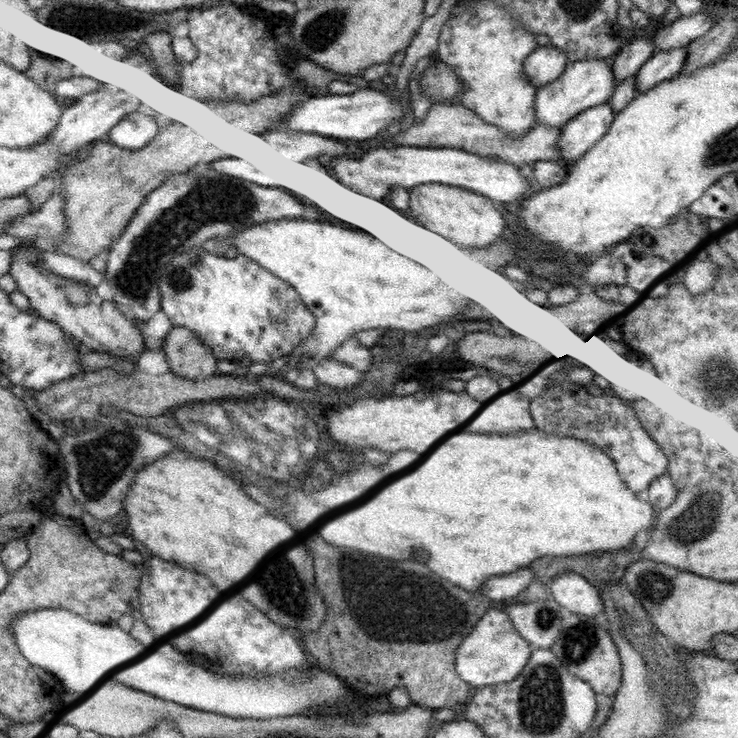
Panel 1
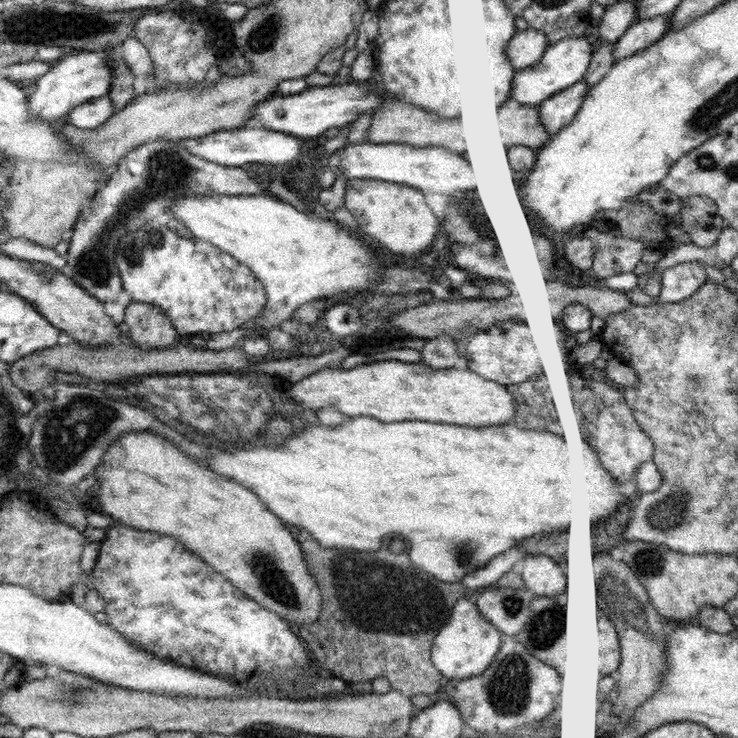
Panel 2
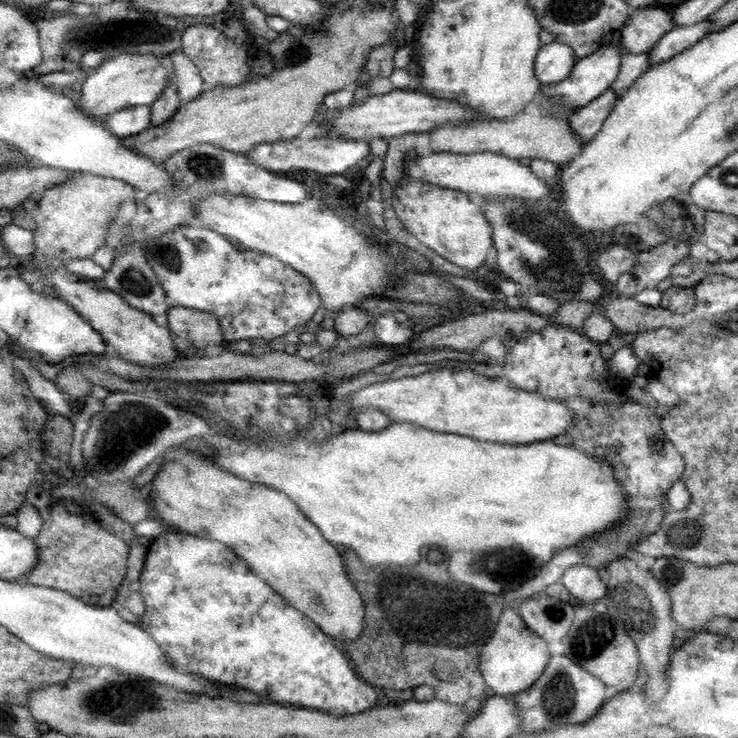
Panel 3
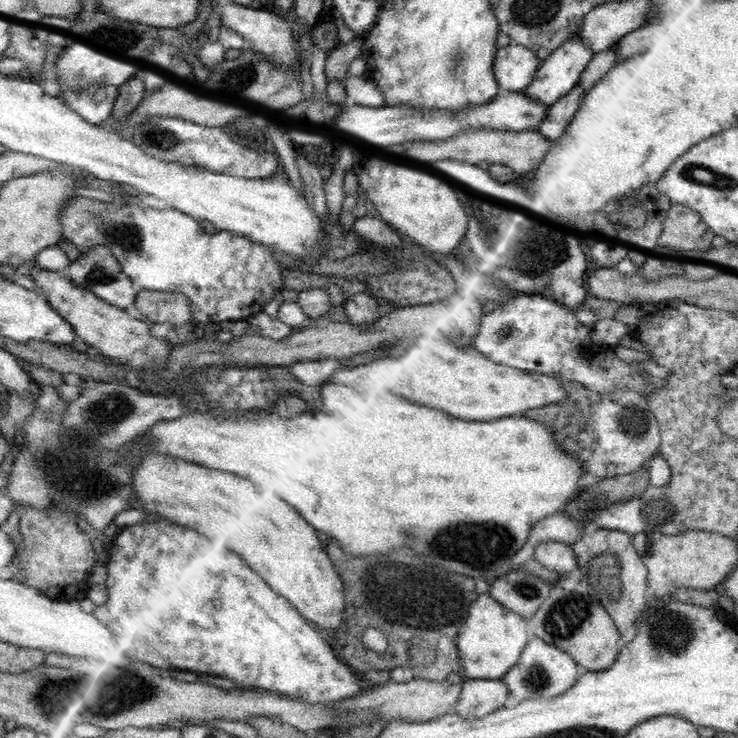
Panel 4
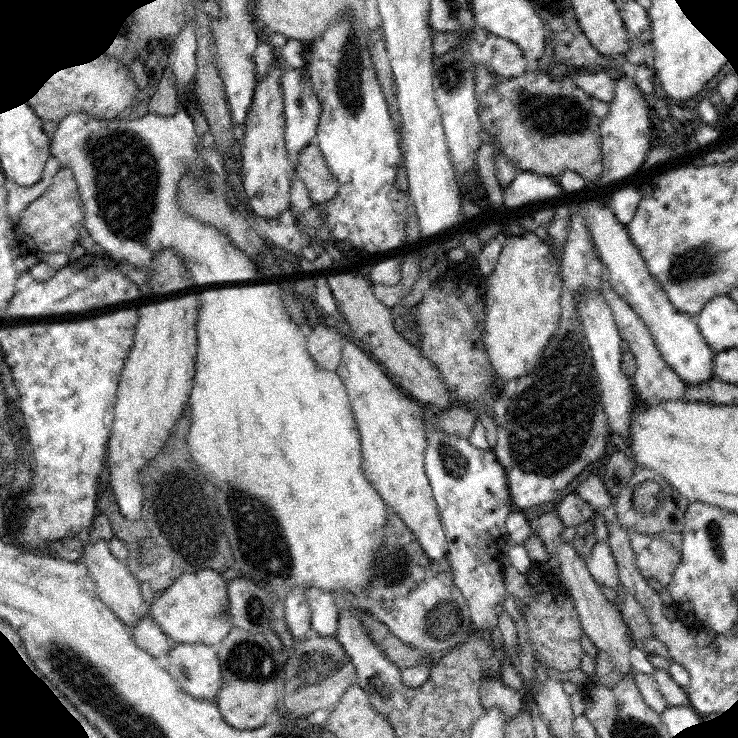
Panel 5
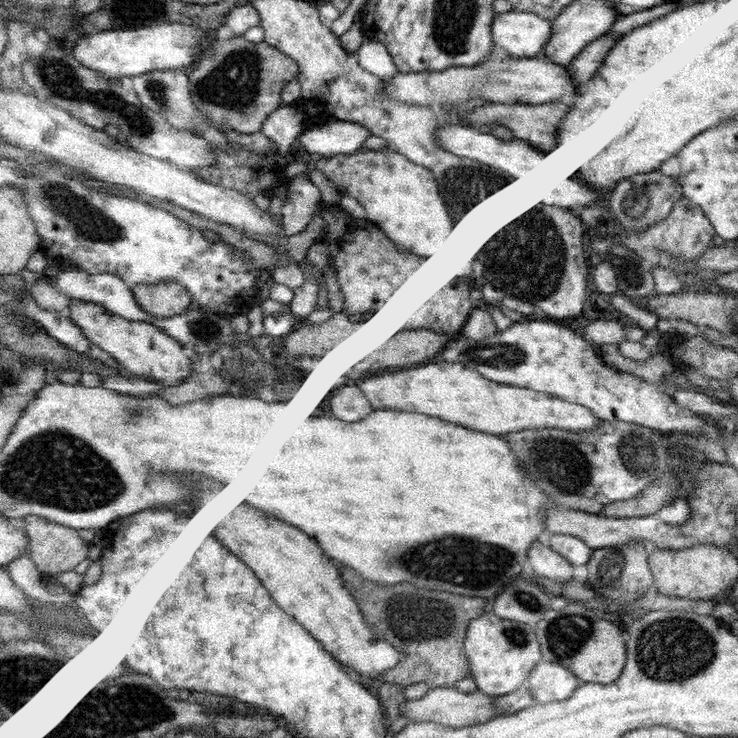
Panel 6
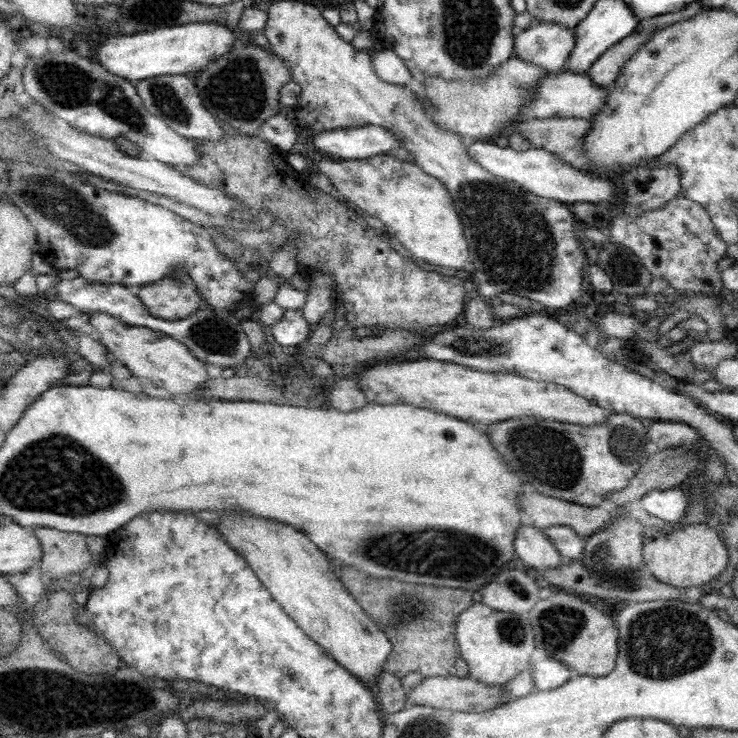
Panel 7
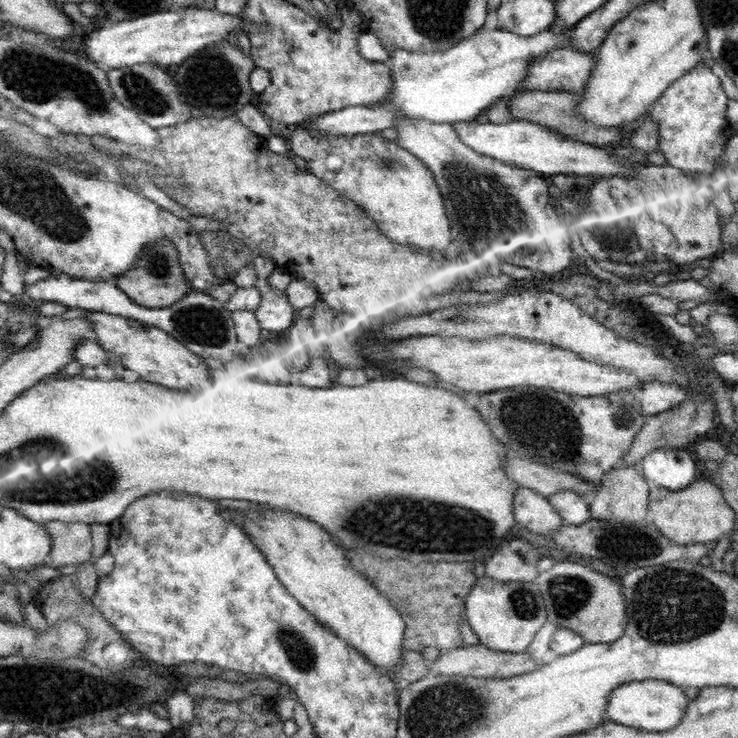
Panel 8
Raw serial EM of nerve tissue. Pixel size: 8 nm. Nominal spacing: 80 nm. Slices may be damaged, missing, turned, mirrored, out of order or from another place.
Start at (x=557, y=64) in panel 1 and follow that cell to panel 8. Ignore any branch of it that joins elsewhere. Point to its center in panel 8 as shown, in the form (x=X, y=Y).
(x=528, y=13)

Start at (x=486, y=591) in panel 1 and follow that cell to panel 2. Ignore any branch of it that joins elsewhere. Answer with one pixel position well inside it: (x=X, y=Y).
(x=482, y=578)

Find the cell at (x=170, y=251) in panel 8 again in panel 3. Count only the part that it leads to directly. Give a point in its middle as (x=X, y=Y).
(x=200, y=326)

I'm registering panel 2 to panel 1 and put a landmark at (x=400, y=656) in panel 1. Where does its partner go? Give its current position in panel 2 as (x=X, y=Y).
(x=379, y=644)

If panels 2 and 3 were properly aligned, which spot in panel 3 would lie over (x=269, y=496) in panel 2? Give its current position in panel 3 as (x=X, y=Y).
(x=306, y=505)

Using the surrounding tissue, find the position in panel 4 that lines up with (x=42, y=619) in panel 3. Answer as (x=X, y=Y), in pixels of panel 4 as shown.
(x=9, y=613)

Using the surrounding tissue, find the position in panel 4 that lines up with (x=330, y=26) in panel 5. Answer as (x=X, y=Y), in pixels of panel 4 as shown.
(x=50, y=214)

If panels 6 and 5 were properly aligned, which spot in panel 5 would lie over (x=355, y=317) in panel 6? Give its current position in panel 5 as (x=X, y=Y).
(x=400, y=329)

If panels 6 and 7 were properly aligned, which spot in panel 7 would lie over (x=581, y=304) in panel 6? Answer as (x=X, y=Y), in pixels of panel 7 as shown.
(x=575, y=299)

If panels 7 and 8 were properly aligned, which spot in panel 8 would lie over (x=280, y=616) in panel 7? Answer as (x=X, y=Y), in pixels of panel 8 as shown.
(x=287, y=597)

